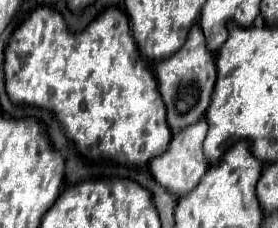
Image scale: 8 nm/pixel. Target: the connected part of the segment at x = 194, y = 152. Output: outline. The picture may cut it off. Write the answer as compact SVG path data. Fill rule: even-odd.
M201 118L199 122L195 122L193 126L187 126L183 128L181 132L173 134L167 150L159 156L155 156L151 162L149 162L149 170L153 174L153 178L163 186L167 188L169 192L177 194L177 196L185 196L189 190L193 190L193 186L197 186L197 182L201 180L201 176L207 172L207 162L205 162L205 156L203 156L203 138L207 134L207 122Z

